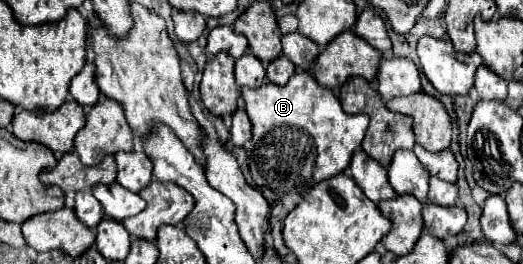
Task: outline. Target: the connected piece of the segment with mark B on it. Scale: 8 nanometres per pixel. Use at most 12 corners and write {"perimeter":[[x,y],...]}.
{"perimeter":[[308,71],[242,87],[230,139],[296,203],[342,173],[366,115]]}

